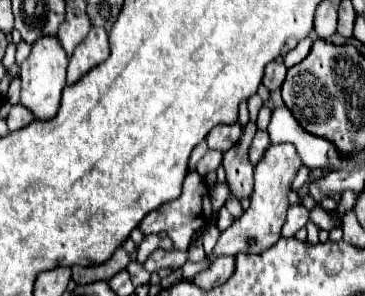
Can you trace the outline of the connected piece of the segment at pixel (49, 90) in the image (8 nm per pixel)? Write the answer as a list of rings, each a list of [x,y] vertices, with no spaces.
[[[44,36],[40,38],[40,42],[34,42],[28,60],[20,66],[20,82],[22,82],[20,102],[26,108],[30,108],[38,120],[48,120],[58,112],[62,90],[66,86],[66,66],[68,56],[62,50],[62,44],[56,36]]]

